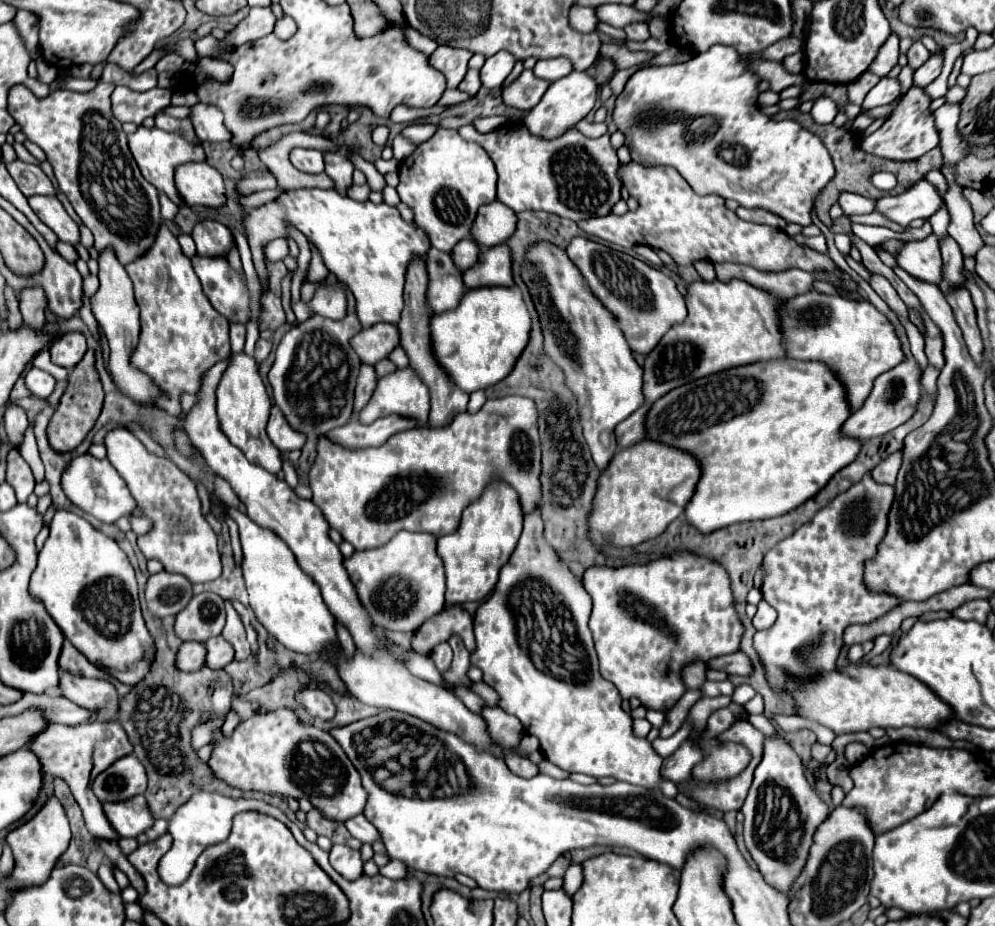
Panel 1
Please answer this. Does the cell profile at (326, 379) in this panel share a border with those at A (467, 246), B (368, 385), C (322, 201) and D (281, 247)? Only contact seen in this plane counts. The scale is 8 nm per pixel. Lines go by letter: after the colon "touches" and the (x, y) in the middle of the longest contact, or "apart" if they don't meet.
A: apart
B: touches (354, 390)
C: touches (354, 301)
D: apart

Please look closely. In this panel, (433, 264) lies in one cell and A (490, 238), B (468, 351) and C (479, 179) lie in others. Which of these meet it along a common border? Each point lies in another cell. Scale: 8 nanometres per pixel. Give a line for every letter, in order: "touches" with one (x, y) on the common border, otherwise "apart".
A: apart
B: touches (453, 308)
C: touches (440, 249)

